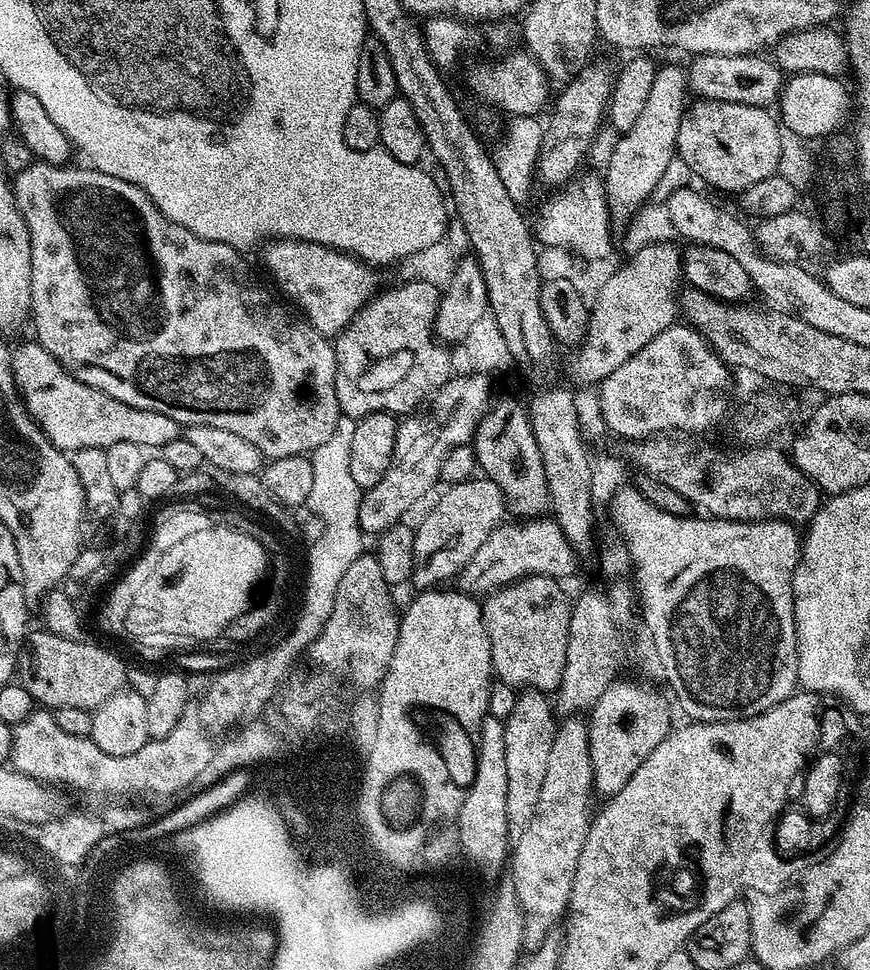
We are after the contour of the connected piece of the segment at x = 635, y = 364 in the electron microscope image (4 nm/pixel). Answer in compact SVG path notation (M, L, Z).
M687 322L671 324L666 330L662 330L654 338L650 338L650 342L646 342L646 346L642 346L642 350L638 350L638 354L634 354L634 358L626 358L626 362L622 362L622 366L618 366L618 370L614 370L614 374L610 374L606 379L599 382L600 396L598 395L598 403L604 419L604 427L609 433L612 431L617 432L620 436L625 436L628 442L639 442L672 434L668 432L704 432L707 428L714 427L728 412L728 395L732 392L732 375L734 375L733 369L720 359L720 355L714 351L700 331Z

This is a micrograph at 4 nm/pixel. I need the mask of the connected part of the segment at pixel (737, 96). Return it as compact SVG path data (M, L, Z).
M702 54L701 56L692 56L690 62L692 65L687 65L686 77L687 77L687 91L691 93L693 97L702 100L717 100L718 102L738 102L739 104L745 104L746 106L758 106L759 108L771 109L773 105L780 99L780 91L784 88L784 82L786 79L785 73L780 71L779 66L776 65L776 61L769 58L764 54L753 54L750 56L727 56L726 54Z

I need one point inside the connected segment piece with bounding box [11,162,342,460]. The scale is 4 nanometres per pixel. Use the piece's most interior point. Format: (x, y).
(144, 310)

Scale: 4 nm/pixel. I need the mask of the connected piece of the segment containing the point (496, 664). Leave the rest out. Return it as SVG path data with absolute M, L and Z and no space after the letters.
M524 576L515 580L512 590L502 588L502 594L493 592L483 601L484 625L490 638L492 670L496 680L511 684L517 690L536 689L552 694L559 689L562 670L566 666L566 638L572 613L570 596L564 593L560 584L563 583L554 576Z

